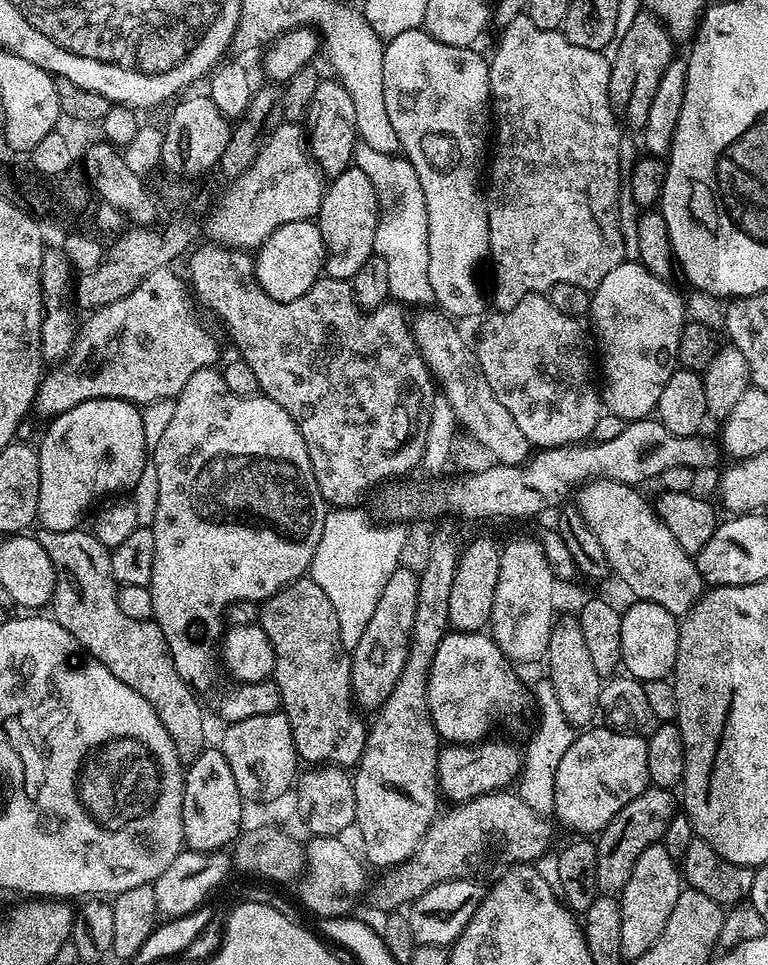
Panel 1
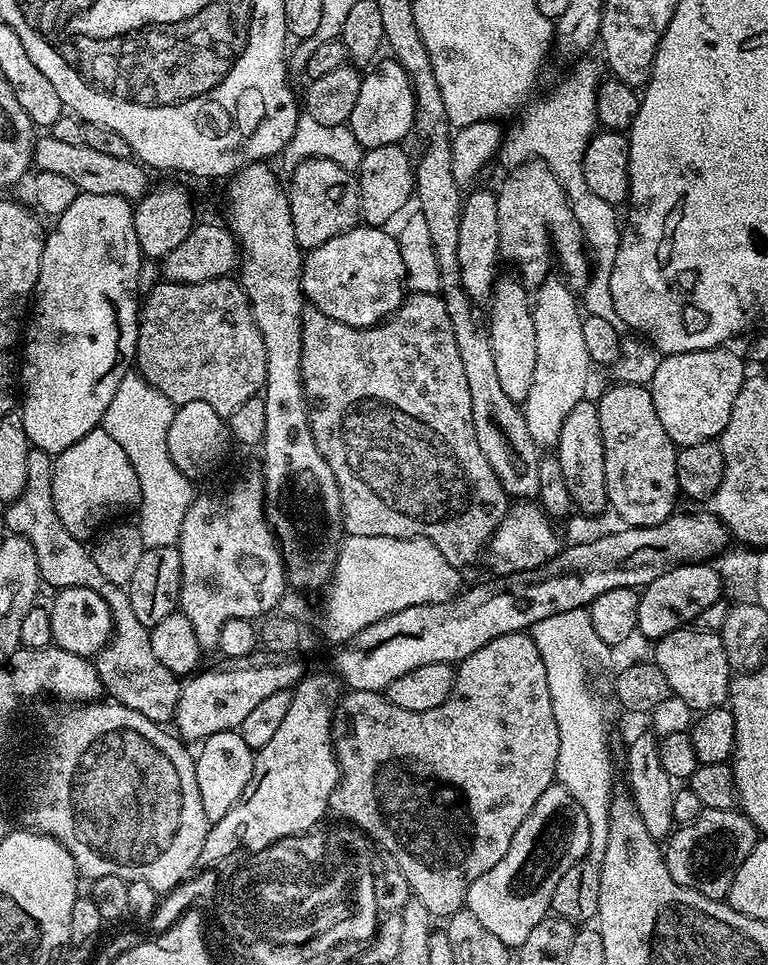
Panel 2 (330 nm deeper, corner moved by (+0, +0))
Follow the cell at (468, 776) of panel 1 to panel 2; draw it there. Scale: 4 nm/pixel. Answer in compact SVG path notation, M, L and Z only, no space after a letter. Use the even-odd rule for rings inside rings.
M527 631L502 634L486 646L474 650L474 654L459 661L456 668L456 681L452 693L442 702L442 706L434 706L434 710L402 710L402 706L394 706L384 692L345 691L336 702L336 710L332 713L332 748L336 751L336 761L340 767L340 782L330 794L328 807L333 817L347 822L365 832L376 841L381 849L393 856L401 868L401 874L408 879L411 895L430 910L434 918L447 918L465 907L464 899L468 887L486 870L498 866L510 850L510 842L514 842L514 834L518 826L534 810L534 802L542 798L544 791L552 785L556 778L558 766L558 722L554 718L554 706L550 702L550 682L546 682L546 666L542 662L542 654L538 654L538 646Z

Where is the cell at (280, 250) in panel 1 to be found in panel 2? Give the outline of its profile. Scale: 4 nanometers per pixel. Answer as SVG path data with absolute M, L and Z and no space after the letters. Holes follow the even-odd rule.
M357 226L311 249L305 255L300 281L311 307L355 328L369 328L387 320L406 295L398 239L380 226Z

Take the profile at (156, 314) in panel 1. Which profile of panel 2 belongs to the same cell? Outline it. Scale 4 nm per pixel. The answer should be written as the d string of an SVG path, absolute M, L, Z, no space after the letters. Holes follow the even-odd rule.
M225 278L222 280L211 280L210 282L198 282L197 284L173 284L171 282L157 282L147 289L145 298L142 300L140 313L140 333L136 339L135 367L141 376L150 382L150 386L157 388L166 398L170 398L172 403L179 406L186 402L206 402L209 406L214 406L218 414L227 417L246 402L246 398L254 398L261 395L264 379L266 378L266 346L262 342L262 334L258 330L258 322L254 322L254 314L250 310L250 302L246 298L243 288L235 279Z

